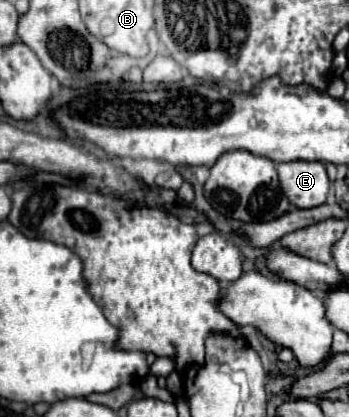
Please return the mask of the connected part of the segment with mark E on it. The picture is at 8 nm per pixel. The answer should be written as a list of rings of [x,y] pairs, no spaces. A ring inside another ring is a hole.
[[[292,161],[278,163],[280,185],[292,205],[298,209],[312,209],[326,203],[330,179],[324,163],[318,161]]]

